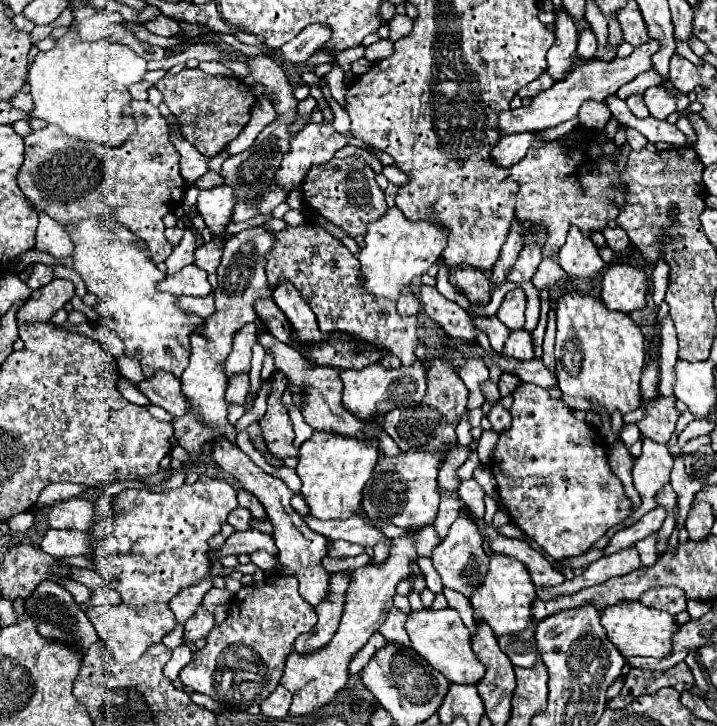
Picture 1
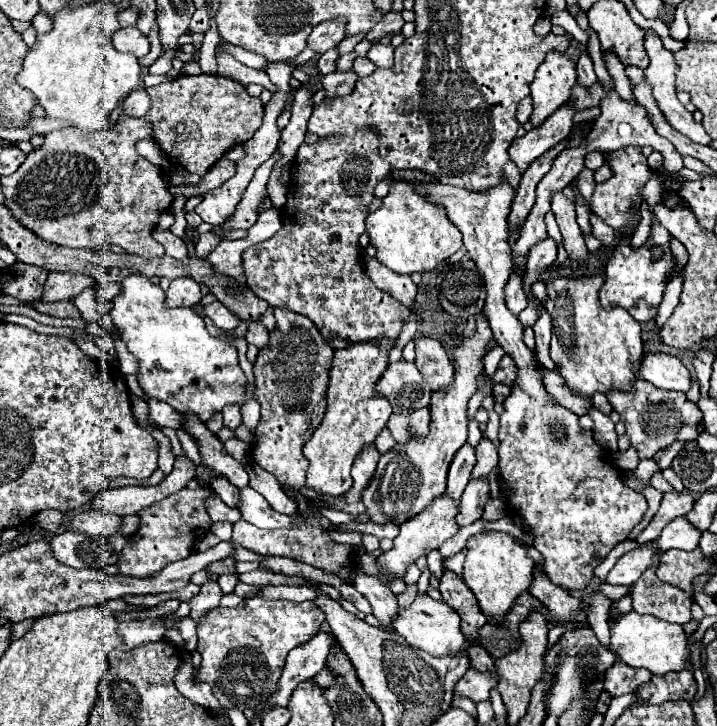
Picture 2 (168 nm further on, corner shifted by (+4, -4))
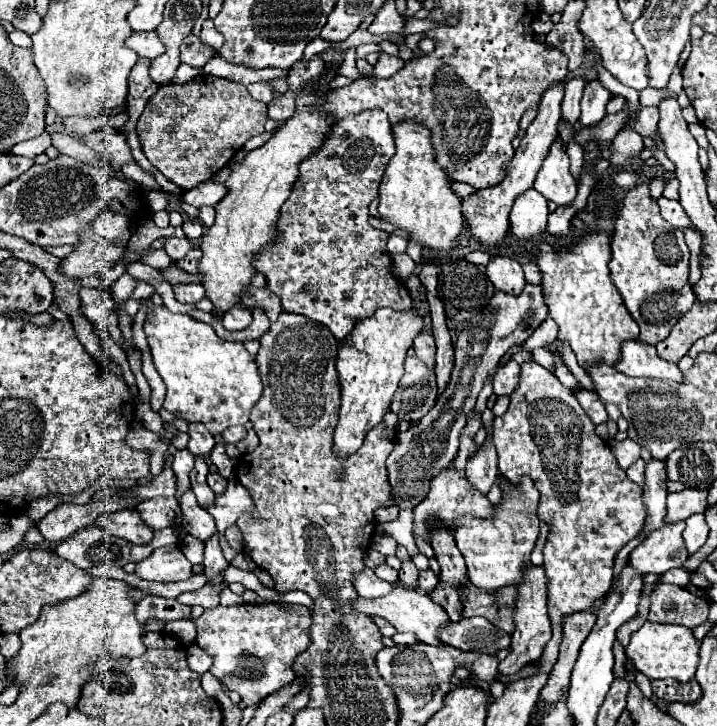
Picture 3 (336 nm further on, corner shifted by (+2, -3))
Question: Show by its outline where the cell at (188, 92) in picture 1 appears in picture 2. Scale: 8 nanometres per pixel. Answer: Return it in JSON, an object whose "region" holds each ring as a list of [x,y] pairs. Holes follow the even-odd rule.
{"region":[[[180,74],[174,80],[146,88],[146,92],[152,96],[152,108],[148,110],[146,118],[154,126],[154,138],[160,144],[162,152],[166,152],[174,162],[184,166],[188,172],[196,174],[206,174],[216,164],[216,160],[220,160],[232,146],[250,140],[256,128],[260,128],[264,116],[264,106],[260,98],[252,98],[242,84],[218,74],[200,76]]]}

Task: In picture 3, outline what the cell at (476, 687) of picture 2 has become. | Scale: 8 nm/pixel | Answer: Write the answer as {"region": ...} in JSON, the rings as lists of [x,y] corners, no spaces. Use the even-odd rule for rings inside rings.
{"region":[[[480,655],[476,661],[474,661],[474,675],[486,683],[490,683],[498,671],[498,663],[500,659],[496,655]]]}

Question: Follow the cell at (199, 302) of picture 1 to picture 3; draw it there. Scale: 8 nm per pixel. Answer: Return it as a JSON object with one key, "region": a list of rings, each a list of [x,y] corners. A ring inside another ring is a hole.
{"region":[[[234,307],[234,311],[230,311],[230,315],[224,315],[222,325],[228,331],[244,331],[248,329],[248,325],[252,323],[252,313],[246,307]]]}

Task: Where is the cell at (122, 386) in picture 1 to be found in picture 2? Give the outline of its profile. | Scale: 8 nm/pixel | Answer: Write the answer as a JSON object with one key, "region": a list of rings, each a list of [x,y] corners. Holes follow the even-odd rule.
{"region":[[[155,398],[149,402],[149,417],[161,427],[182,428],[180,414],[174,408],[172,408],[172,414],[170,414],[170,406]]]}

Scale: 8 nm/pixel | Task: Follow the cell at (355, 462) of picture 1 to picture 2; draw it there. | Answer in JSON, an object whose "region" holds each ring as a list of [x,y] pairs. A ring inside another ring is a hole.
{"region":[[[380,340],[380,344],[354,344],[352,348],[334,352],[326,392],[326,412],[320,426],[302,448],[310,462],[306,470],[306,488],[330,496],[346,494],[352,488],[354,480],[350,470],[356,456],[366,446],[374,444],[392,414],[390,404],[374,390],[376,380],[388,366],[388,352],[392,346],[392,340]]]}

